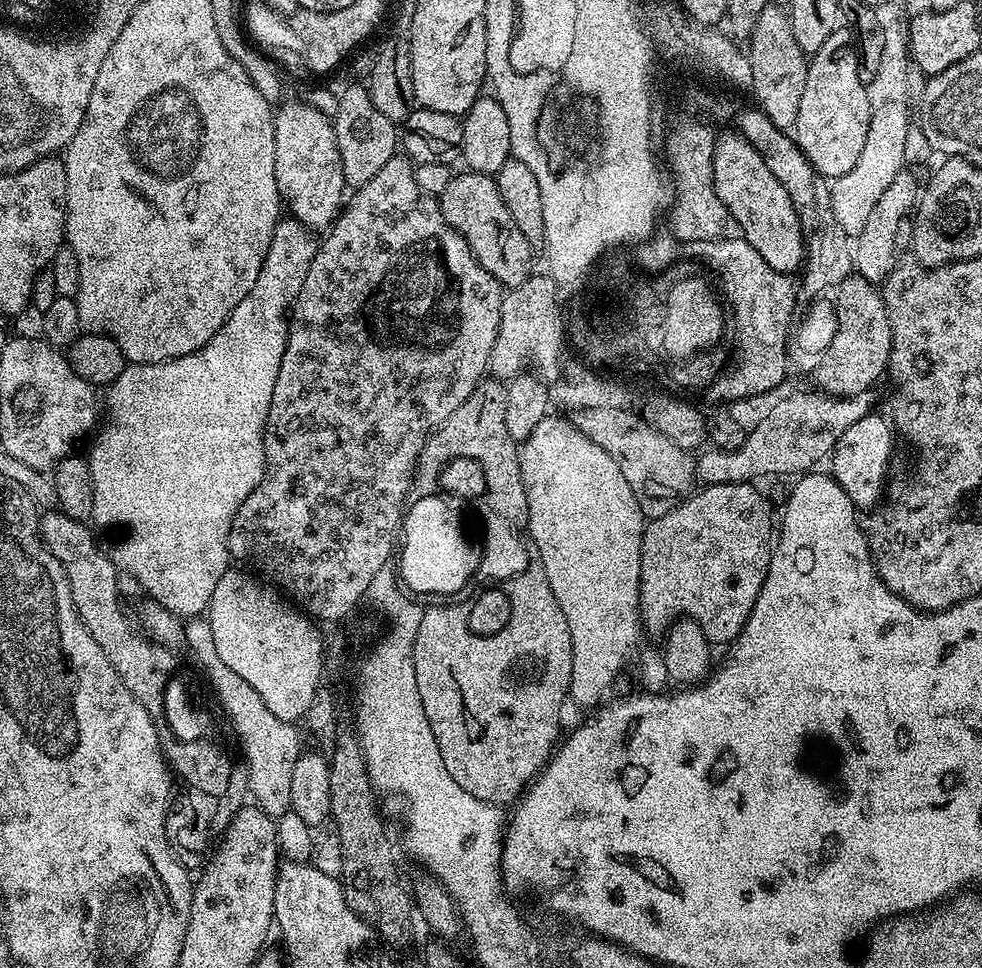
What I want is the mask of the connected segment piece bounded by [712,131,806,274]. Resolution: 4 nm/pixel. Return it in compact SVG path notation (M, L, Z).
M721 131L717 135L712 151L712 181L722 206L734 214L742 239L774 270L792 274L805 263L806 232L800 229L797 205L790 202L785 181L766 170L762 154L739 131Z

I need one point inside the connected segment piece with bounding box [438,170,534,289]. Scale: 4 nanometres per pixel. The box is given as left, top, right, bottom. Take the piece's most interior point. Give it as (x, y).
(471, 205)

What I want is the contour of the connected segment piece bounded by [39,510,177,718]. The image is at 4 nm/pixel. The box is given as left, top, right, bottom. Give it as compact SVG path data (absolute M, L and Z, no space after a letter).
M48 510L40 517L39 537L66 570L70 594L74 598L80 621L86 630L90 630L94 642L102 646L126 690L130 690L132 697L153 718L163 717L164 691L177 671L176 660L172 657L173 649L167 644L157 644L138 623L137 617L124 609L120 601L121 577L118 569L94 535L93 529L83 520L65 516L59 510Z

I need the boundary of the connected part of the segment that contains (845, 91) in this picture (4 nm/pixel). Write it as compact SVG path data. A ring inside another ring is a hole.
M838 26L830 34L830 38L826 38L826 42L822 42L822 46L818 46L816 52L811 53L808 62L808 73L806 74L806 90L802 90L802 102L798 106L798 118L796 119L796 126L794 129L794 144L804 151L804 156L827 178L835 178L846 174L846 170L851 170L854 162L858 162L858 154L862 154L862 146L866 146L866 138L870 130L870 102L868 101L868 89L860 82L860 57L858 55L857 45L854 43L854 36L847 27Z

